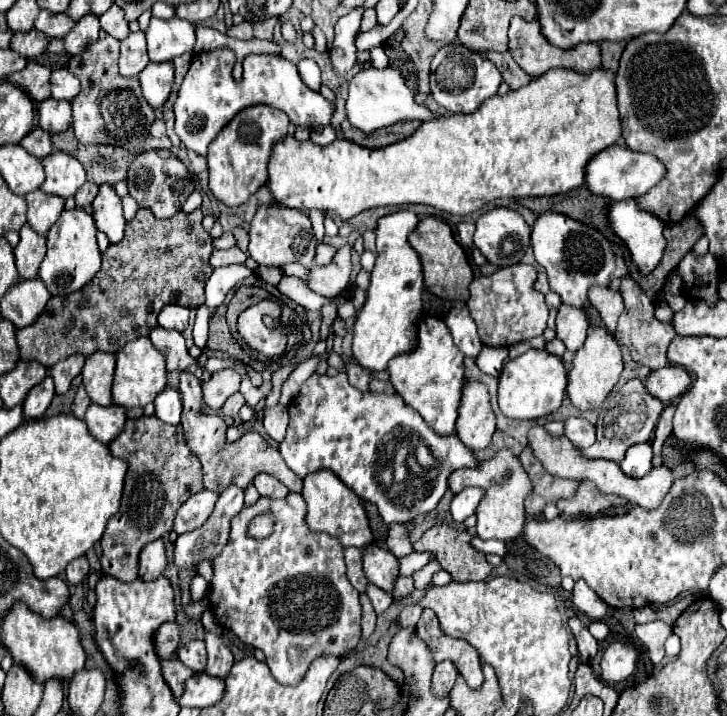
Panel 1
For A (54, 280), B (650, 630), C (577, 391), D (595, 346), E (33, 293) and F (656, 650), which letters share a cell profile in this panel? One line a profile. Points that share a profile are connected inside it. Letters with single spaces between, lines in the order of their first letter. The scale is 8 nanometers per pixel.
A
B F
C D
E

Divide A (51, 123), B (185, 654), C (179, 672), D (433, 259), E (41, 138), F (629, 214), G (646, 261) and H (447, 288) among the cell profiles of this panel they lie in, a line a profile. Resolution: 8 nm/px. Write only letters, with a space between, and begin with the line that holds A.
A
B
C
D H
E
F G

